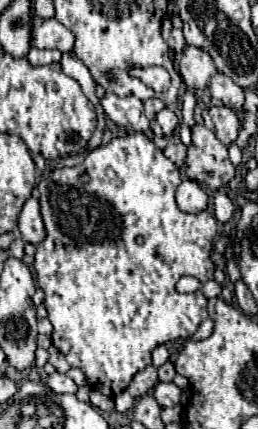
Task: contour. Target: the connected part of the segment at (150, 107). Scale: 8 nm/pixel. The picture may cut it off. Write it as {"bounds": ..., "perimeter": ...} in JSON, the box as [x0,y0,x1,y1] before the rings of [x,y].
{"bounds":[144,99,164,123],"perimeter":[[[148,99],[148,101],[144,103],[144,113],[146,113],[146,117],[148,117],[148,121],[150,121],[150,123],[154,121],[156,113],[158,113],[158,111],[162,111],[162,109],[164,109],[164,103],[162,103],[160,99]]]}

